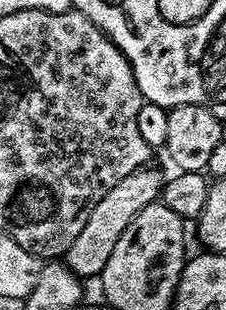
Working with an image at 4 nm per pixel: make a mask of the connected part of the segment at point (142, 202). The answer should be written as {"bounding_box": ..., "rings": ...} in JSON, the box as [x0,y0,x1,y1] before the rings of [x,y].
{"bounding_box":[64,168,164,279],"rings":[[[154,168],[132,171],[132,175],[120,179],[120,183],[116,183],[116,187],[112,187],[112,191],[108,191],[108,195],[104,195],[104,199],[100,199],[96,207],[92,207],[88,223],[84,223],[80,235],[76,235],[72,247],[68,247],[68,251],[64,254],[64,264],[76,276],[83,279],[97,278],[104,271],[104,263],[108,263],[108,258],[112,255],[112,247],[116,247],[116,239],[124,235],[124,227],[128,227],[128,223],[132,223],[132,219],[136,219],[136,215],[140,215],[144,207],[159,200],[164,176],[162,177],[160,170]]]}

